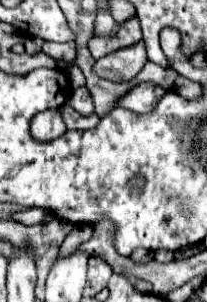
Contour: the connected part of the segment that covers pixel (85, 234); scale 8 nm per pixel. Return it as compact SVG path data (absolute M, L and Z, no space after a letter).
M75 225L60 246L58 257L72 253L78 245L88 241L92 237L92 233L93 229L88 225Z

